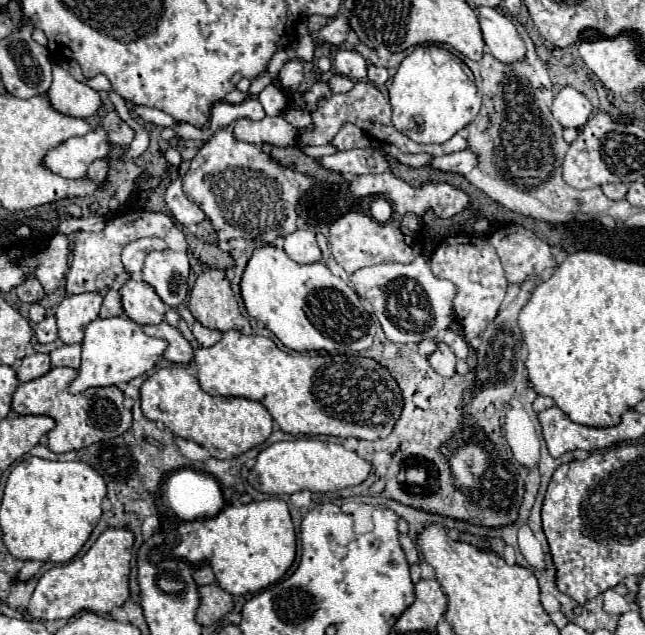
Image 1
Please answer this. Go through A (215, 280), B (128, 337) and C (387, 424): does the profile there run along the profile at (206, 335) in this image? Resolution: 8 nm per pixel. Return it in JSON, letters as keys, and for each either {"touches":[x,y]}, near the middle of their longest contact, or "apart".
{"A":{"touches":[199,321]},"B":"apart","C":{"touches":[211,345]}}

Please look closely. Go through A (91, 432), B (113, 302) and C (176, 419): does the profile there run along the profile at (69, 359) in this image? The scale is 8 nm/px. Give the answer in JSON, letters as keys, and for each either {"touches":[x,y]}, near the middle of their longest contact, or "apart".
{"A":{"touches":[65,366]},"B":"apart","C":"apart"}

